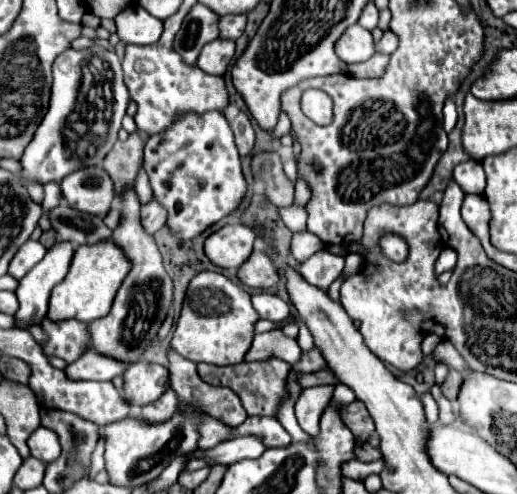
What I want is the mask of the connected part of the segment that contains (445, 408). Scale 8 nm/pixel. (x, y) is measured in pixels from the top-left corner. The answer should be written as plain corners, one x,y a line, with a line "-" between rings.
437,384
431,388
431,394
433,394
433,398
435,398
437,404
439,404
439,410
441,410
441,422
443,422
443,424
453,424
455,418
453,418
451,402
441,394
441,388
439,388

